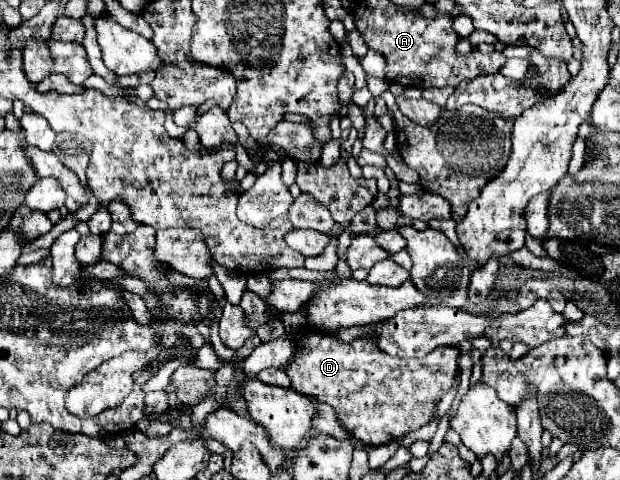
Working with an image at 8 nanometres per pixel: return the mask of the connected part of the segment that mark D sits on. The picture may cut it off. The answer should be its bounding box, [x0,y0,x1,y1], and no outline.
[284,327,460,447]

